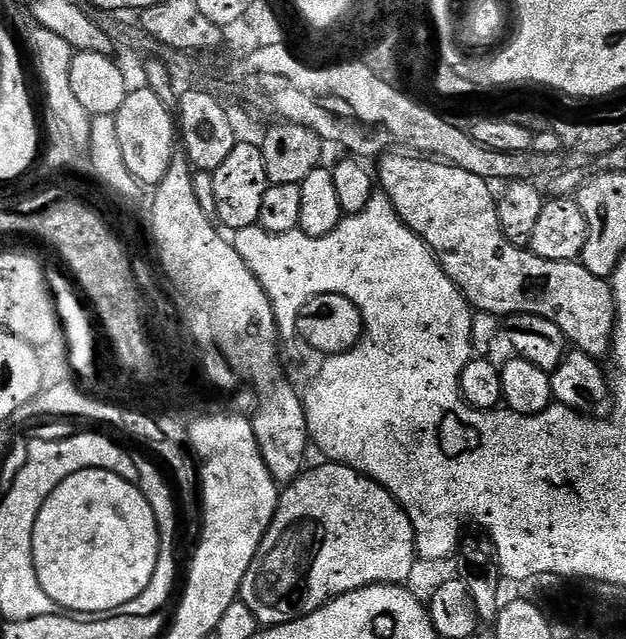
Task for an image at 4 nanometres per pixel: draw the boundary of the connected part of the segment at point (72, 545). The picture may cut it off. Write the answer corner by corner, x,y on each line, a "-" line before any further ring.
85,469
68,475
40,507
32,535
32,559
40,587
44,587
48,599
58,602
59,610
70,615
93,615
132,603
152,583
161,546
156,515
152,515
152,507
148,507
148,499
137,484
120,479
112,471

